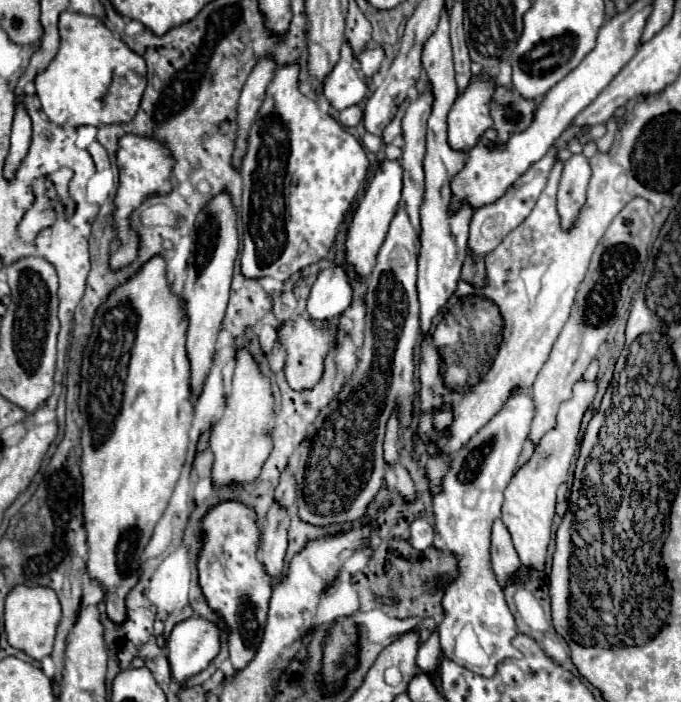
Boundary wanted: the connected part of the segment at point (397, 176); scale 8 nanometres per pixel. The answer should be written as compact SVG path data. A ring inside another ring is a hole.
M383 159L379 163L379 169L375 171L365 195L363 195L363 201L359 203L357 211L353 213L353 219L349 225L349 235L347 235L347 261L357 271L359 279L365 279L369 275L369 271L373 269L377 253L385 241L389 223L395 217L397 205L401 201L401 187L403 187L401 173L403 173L403 169L397 159L395 161Z

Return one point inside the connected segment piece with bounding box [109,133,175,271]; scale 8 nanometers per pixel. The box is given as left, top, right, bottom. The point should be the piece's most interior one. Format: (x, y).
(145, 164)

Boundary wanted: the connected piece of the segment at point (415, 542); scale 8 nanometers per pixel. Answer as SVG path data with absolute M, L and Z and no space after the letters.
M417 519L417 521L411 523L411 537L409 537L409 541L411 541L411 545L415 549L423 551L423 549L431 547L433 545L433 537L435 537L433 527L425 519Z

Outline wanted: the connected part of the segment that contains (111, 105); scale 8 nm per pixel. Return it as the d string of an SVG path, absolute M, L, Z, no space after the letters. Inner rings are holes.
M63 11L59 15L59 37L61 41L59 41L59 51L55 59L35 79L37 97L41 101L41 109L45 111L45 115L57 125L71 125L71 127L79 127L79 125L101 127L109 123L127 123L129 119L133 119L145 91L147 69L145 69L143 57L129 51L129 47L121 39L117 39L105 27L103 21L99 21L97 17L81 15L81 13Z

